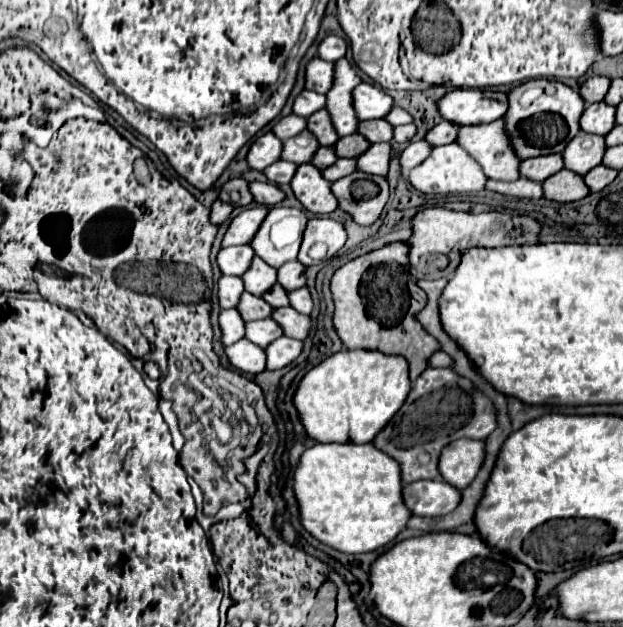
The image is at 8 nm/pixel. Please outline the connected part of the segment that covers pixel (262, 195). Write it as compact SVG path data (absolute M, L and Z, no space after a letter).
M255 181L255 183L249 185L249 189L253 189L253 197L255 197L255 201L259 205L275 207L275 205L285 201L285 193L277 185L273 185L273 183L259 183L259 181Z

